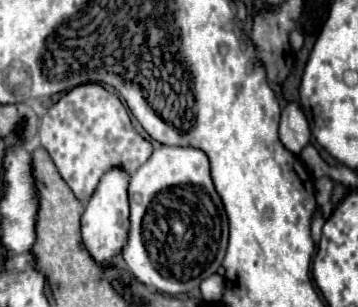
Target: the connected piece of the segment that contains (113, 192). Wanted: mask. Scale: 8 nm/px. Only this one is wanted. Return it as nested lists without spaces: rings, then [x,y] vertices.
[[[122,169],[108,171],[98,187],[92,199],[86,205],[86,211],[82,215],[82,241],[94,263],[102,269],[114,265],[114,257],[122,253],[122,245],[126,245],[126,233],[130,229],[130,215],[128,215],[128,173]]]

